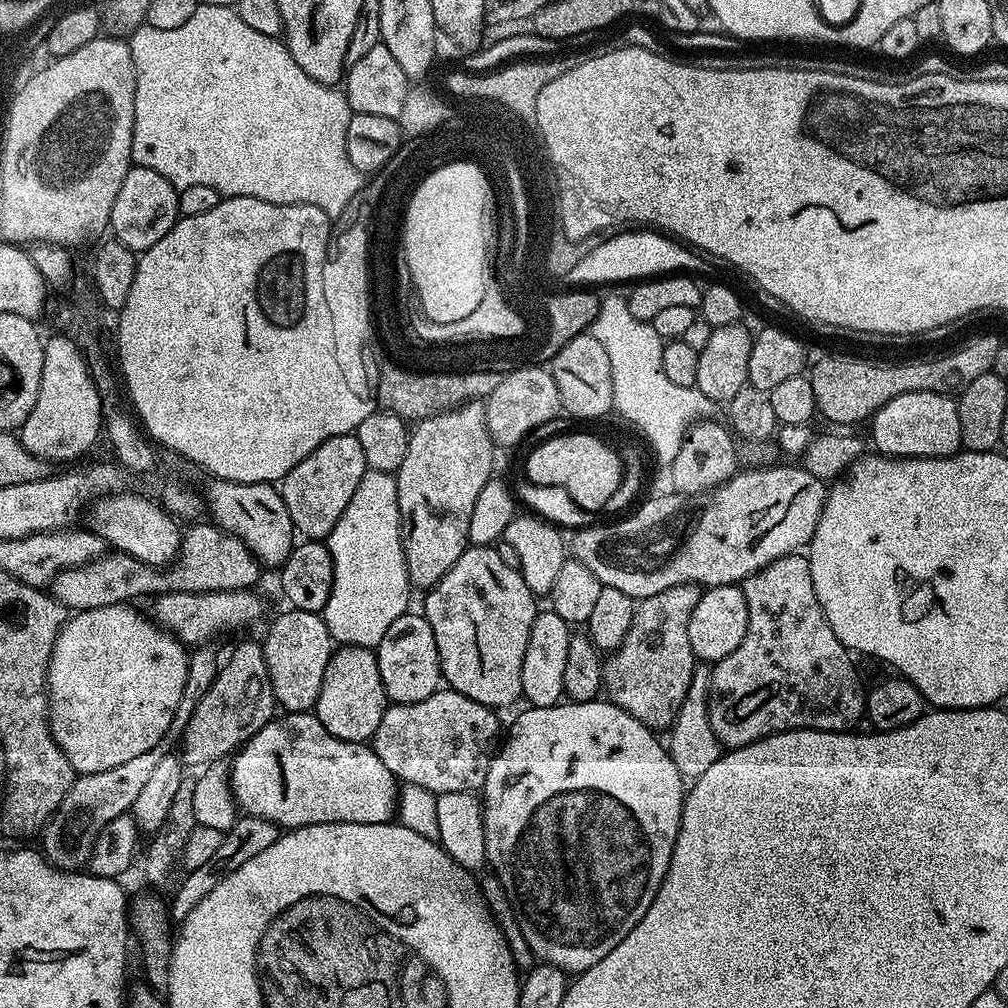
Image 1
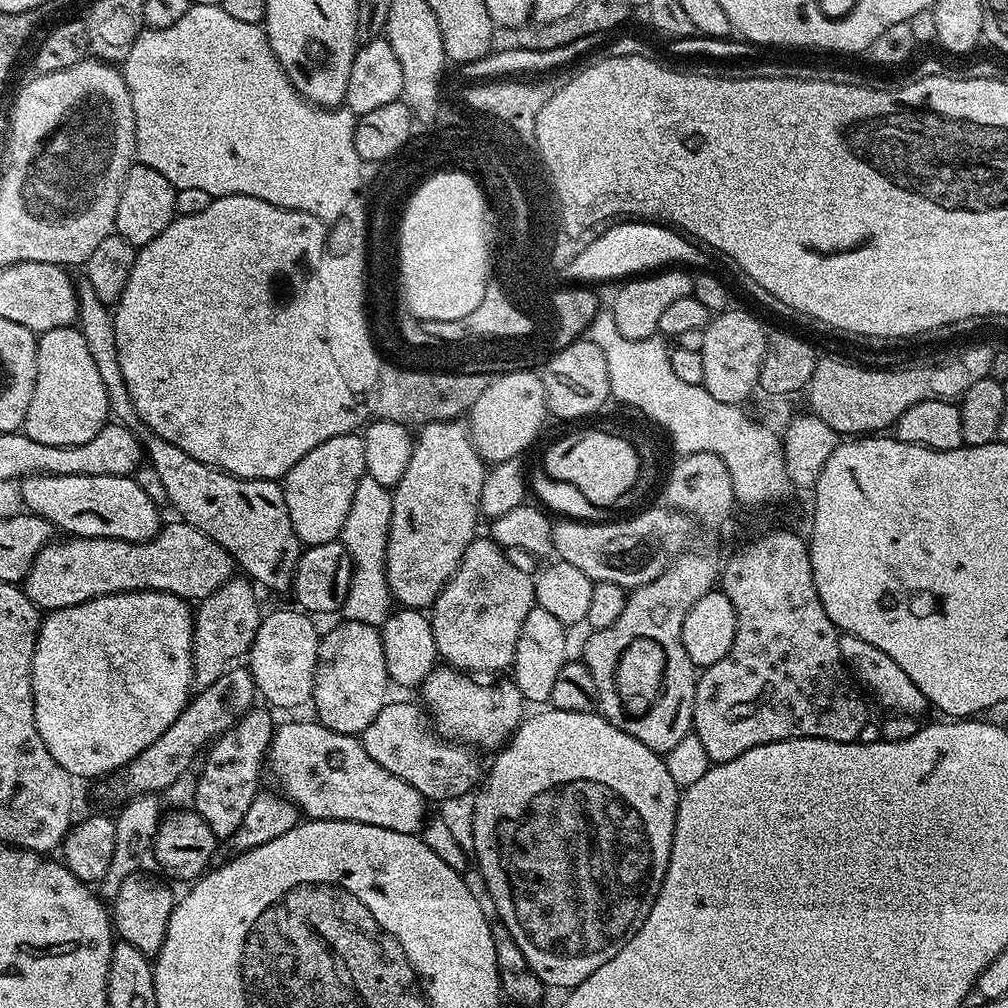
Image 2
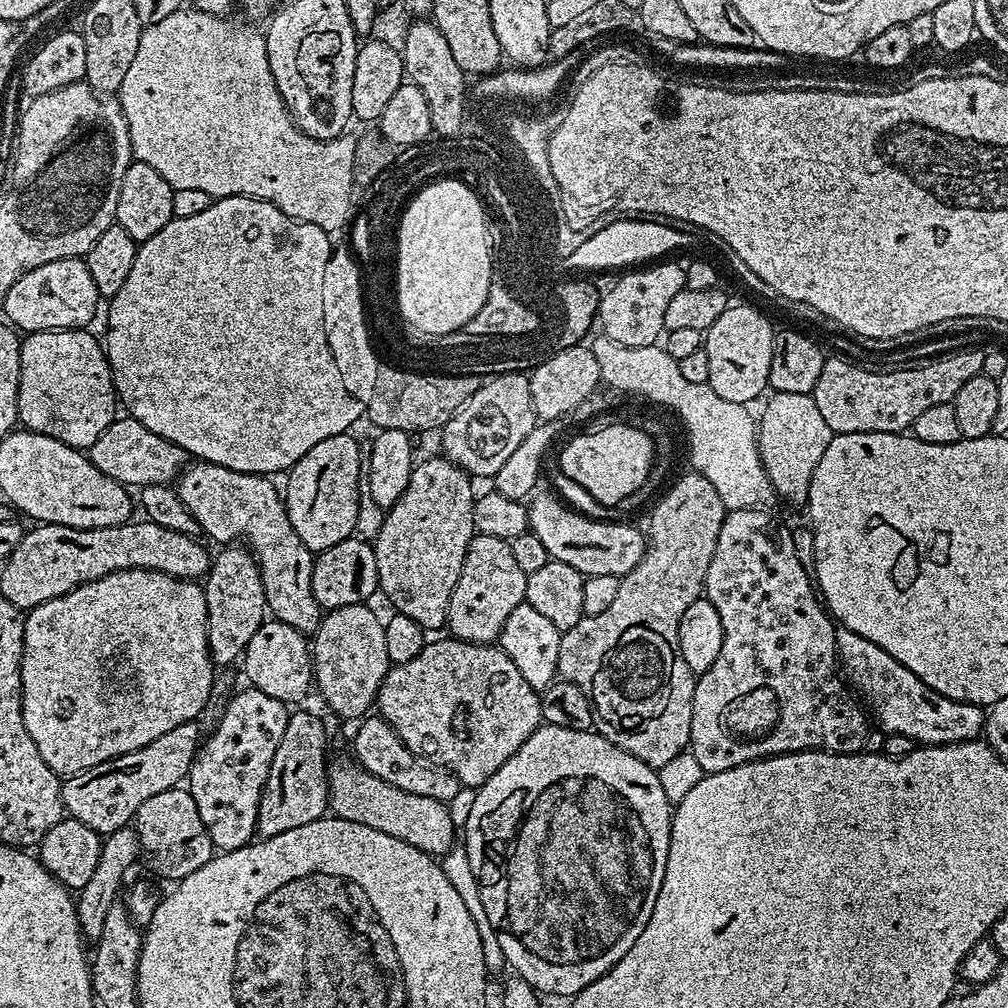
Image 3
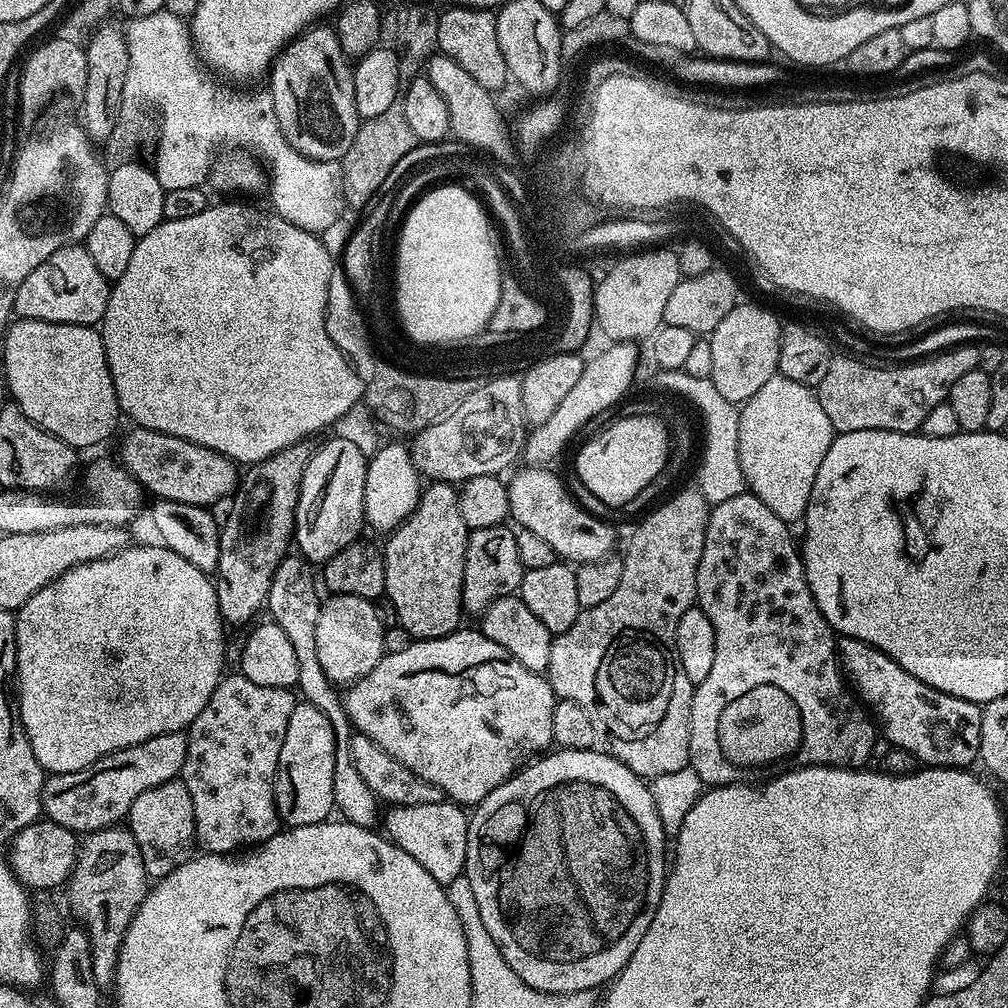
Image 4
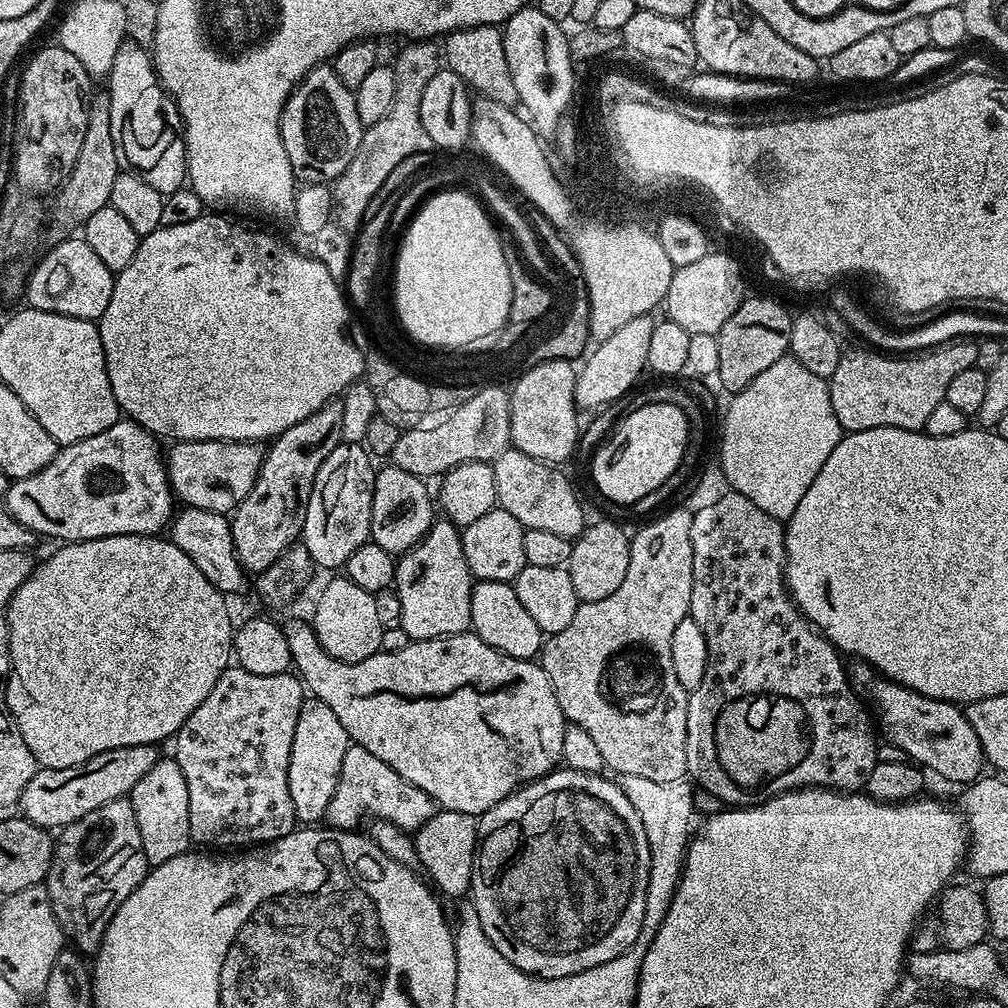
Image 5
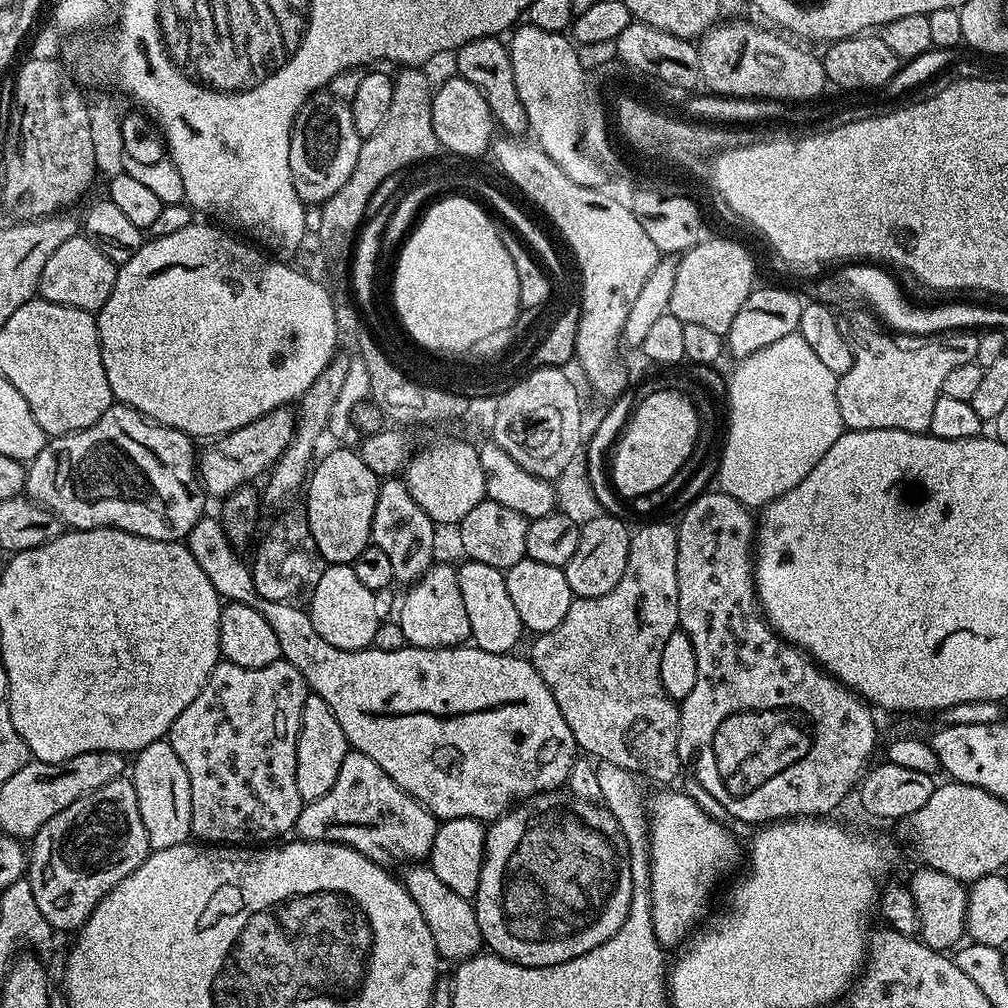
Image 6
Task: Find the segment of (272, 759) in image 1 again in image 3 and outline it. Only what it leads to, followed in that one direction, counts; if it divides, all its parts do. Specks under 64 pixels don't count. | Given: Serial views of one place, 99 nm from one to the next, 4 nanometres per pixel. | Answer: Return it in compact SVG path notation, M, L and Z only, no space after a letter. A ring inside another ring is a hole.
M348 760L337 764L335 761L328 769L328 803L339 819L370 826L370 830L382 830L382 834L410 842L410 846L433 858L444 857L457 843L458 827L451 821L449 805L434 798L422 798L422 794L406 794L406 790L382 782L382 778Z

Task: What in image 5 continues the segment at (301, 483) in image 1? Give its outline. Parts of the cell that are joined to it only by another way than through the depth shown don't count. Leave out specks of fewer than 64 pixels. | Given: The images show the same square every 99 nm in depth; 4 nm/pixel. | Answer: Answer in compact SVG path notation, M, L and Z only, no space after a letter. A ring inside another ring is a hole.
M339 443L318 466L314 486L304 507L302 543L310 554L313 565L320 568L343 569L344 563L358 550L358 546L369 543L370 510L376 472L363 443Z

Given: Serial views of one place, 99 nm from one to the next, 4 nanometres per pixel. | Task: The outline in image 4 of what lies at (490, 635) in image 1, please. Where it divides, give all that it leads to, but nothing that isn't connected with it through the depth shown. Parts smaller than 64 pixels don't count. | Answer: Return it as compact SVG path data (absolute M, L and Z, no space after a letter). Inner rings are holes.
M504 524L473 528L468 533L464 581L462 582L462 608L465 613L483 614L498 598L511 596L519 589L525 574L522 558L518 558L516 533Z

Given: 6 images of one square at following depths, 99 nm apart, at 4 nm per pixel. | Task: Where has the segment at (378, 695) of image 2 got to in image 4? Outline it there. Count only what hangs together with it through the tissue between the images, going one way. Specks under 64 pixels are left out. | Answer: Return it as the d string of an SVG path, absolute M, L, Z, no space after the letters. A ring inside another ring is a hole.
M329 595L320 605L318 614L315 641L318 642L318 662L326 674L326 678L337 686L350 686L354 681L360 680L384 657L384 629L385 621L380 621L376 613L377 605L366 598L354 598L353 596Z

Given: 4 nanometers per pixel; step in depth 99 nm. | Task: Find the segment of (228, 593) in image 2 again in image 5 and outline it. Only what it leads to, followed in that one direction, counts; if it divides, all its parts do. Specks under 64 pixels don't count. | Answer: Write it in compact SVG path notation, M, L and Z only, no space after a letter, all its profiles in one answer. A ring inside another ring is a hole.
M339 399L327 400L313 413L304 415L302 422L290 426L267 445L258 478L231 513L234 550L245 573L265 572L286 549L301 539L304 527L304 507L314 486L318 466L326 462L330 450L341 443L342 406Z

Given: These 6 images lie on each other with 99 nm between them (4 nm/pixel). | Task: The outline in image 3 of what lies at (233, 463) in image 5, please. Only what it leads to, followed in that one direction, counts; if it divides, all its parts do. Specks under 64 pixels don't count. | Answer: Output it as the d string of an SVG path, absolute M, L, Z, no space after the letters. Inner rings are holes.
M124 414L113 420L110 426L106 426L106 430L102 430L102 434L98 434L98 442L94 442L90 449L90 459L94 466L98 466L98 470L102 470L102 474L114 478L120 484L139 490L151 484L172 484L184 471L190 457L182 450L182 446L154 434L154 430L146 430L146 426L142 426L142 422Z

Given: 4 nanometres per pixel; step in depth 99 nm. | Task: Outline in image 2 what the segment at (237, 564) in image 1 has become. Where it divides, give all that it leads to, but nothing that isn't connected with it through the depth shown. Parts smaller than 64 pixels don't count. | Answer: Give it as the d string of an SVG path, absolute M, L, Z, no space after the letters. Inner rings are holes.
M165 523L153 540L137 544L118 538L85 536L60 538L64 540L47 544L24 575L22 587L26 598L45 613L119 592L169 592L189 602L205 600L233 579L234 561L226 549L202 534L202 530L175 523Z

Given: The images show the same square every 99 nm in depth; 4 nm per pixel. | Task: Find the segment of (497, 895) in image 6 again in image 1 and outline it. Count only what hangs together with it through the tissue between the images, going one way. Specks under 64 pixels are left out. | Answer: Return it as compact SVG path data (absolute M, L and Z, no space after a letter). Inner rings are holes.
M607 698L576 703L561 702L545 708L528 706L525 709L517 718L516 725L509 732L507 729L506 739L499 745L490 762L482 789L487 867L502 882L502 886L506 886L506 894L514 906L514 914L522 926L522 934L526 934L526 942L533 957L561 968L566 974L579 974L590 970L594 962L602 962L602 958L606 958L606 954L610 954L610 950L614 950L614 946L618 946L618 942L622 942L622 938L626 938L626 934L638 926L646 910L650 910L650 902L654 902L660 883L664 881L676 845L684 809L686 780L681 776L678 766L674 766L667 747L656 737L659 735Z

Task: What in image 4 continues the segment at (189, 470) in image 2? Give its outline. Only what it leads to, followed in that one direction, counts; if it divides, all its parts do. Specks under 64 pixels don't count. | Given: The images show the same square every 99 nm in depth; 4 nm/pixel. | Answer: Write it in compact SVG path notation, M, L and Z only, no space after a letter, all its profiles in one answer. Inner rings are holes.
M298 554L285 556L284 560L279 564L278 570L275 571L274 578L271 580L271 588L268 591L268 603L266 608L267 611L270 610L272 614L271 619L276 624L282 626L282 630L286 633L286 638L289 638L290 642L294 645L294 654L298 657L298 682L296 683L296 688L298 689L299 695L303 697L307 703L318 706L318 710L322 710L322 714L326 714L326 718L330 718L330 726L334 726L334 738L336 739L336 757L334 758L335 811L349 824L375 829L382 820L381 801L376 799L376 795L370 790L370 786L366 786L366 778L362 778L362 774L358 774L358 766L354 766L354 758L350 754L350 738L354 735L353 726L348 720L348 715L344 709L344 702L337 685L326 678L326 674L318 662L318 642L315 641L315 631L317 630L318 614L320 613L322 598L318 596L316 590L316 584L318 588L318 582L317 579L315 582L312 571L314 570L311 563L304 559L304 557Z

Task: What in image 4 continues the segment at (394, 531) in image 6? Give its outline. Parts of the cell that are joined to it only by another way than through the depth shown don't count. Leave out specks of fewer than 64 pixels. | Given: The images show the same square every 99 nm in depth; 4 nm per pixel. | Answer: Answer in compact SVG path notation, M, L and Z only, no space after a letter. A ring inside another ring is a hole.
M381 443L377 452L368 457L364 495L365 525L381 534L394 531L416 509L421 491L422 477L416 471L409 445Z

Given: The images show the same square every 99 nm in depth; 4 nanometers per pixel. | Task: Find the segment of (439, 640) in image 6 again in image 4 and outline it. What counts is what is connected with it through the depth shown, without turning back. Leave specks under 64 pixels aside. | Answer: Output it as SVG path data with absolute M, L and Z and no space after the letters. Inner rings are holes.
M432 482L421 491L416 509L394 531L387 533L385 540L388 541L382 544L386 566L384 596L396 611L395 623L405 628L412 640L442 638L461 627L462 582L469 531L466 522L462 522L459 491L451 484Z

